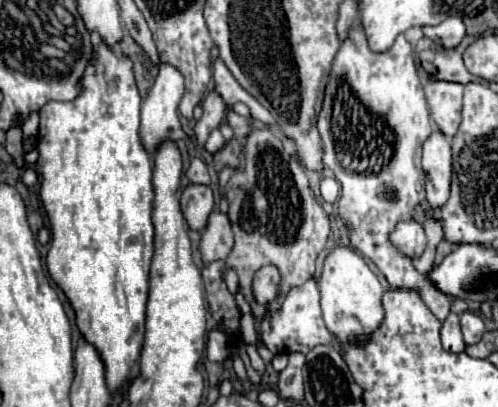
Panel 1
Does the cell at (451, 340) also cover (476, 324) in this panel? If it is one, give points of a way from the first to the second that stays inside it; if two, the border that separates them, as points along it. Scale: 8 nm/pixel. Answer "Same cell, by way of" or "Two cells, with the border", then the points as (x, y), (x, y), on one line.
Two cells, with the border (460, 314), (460, 323), (461, 330), (463, 333), (463, 340), (467, 346)

